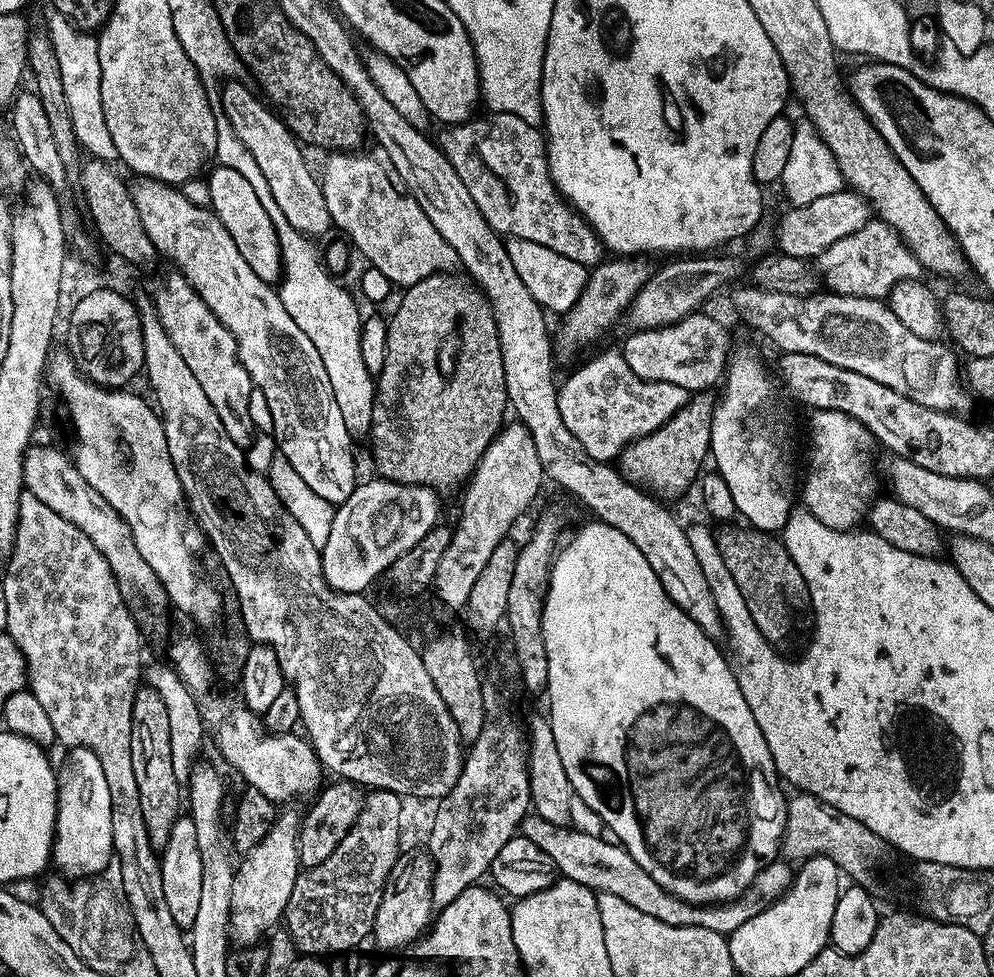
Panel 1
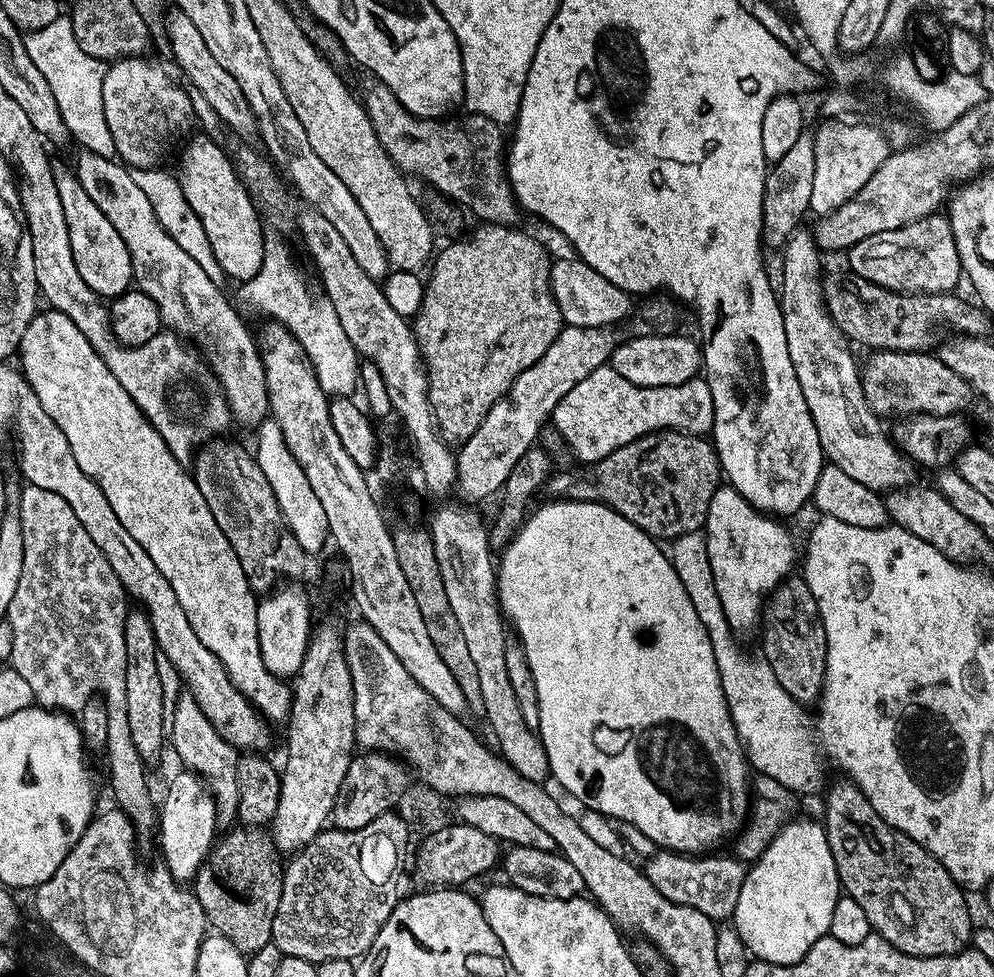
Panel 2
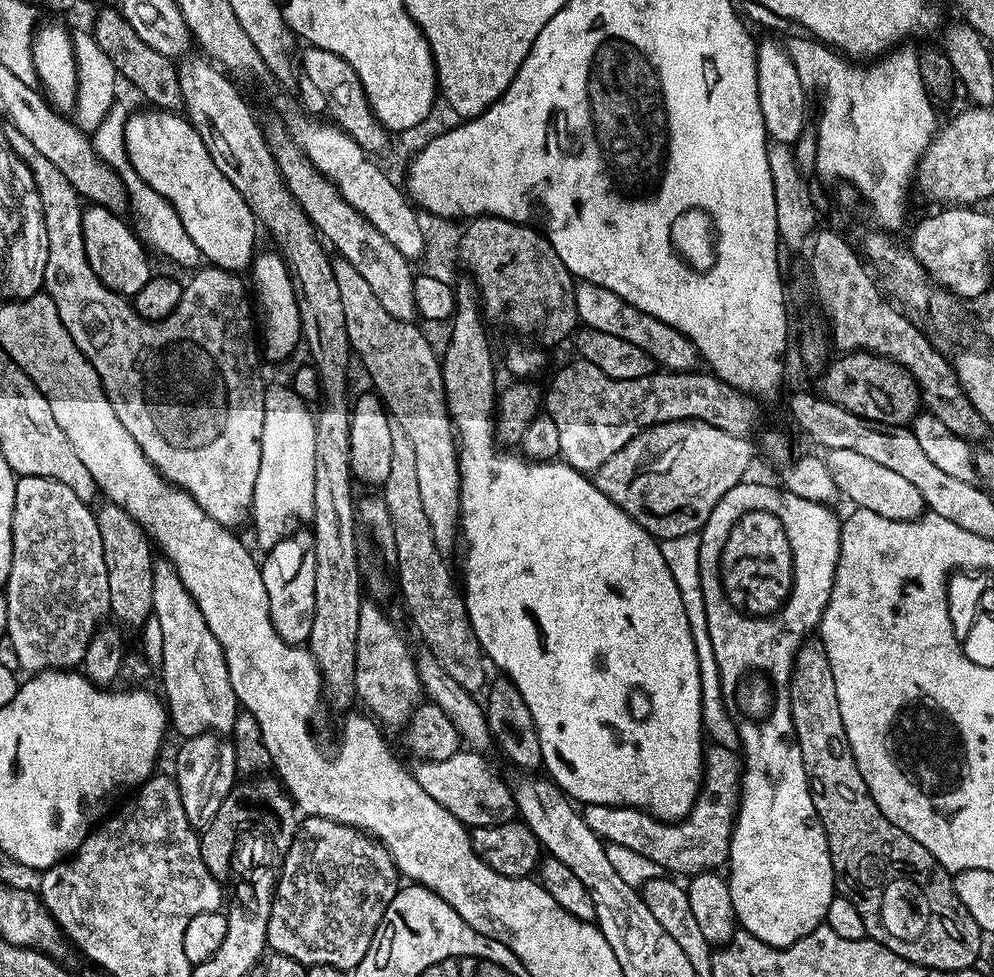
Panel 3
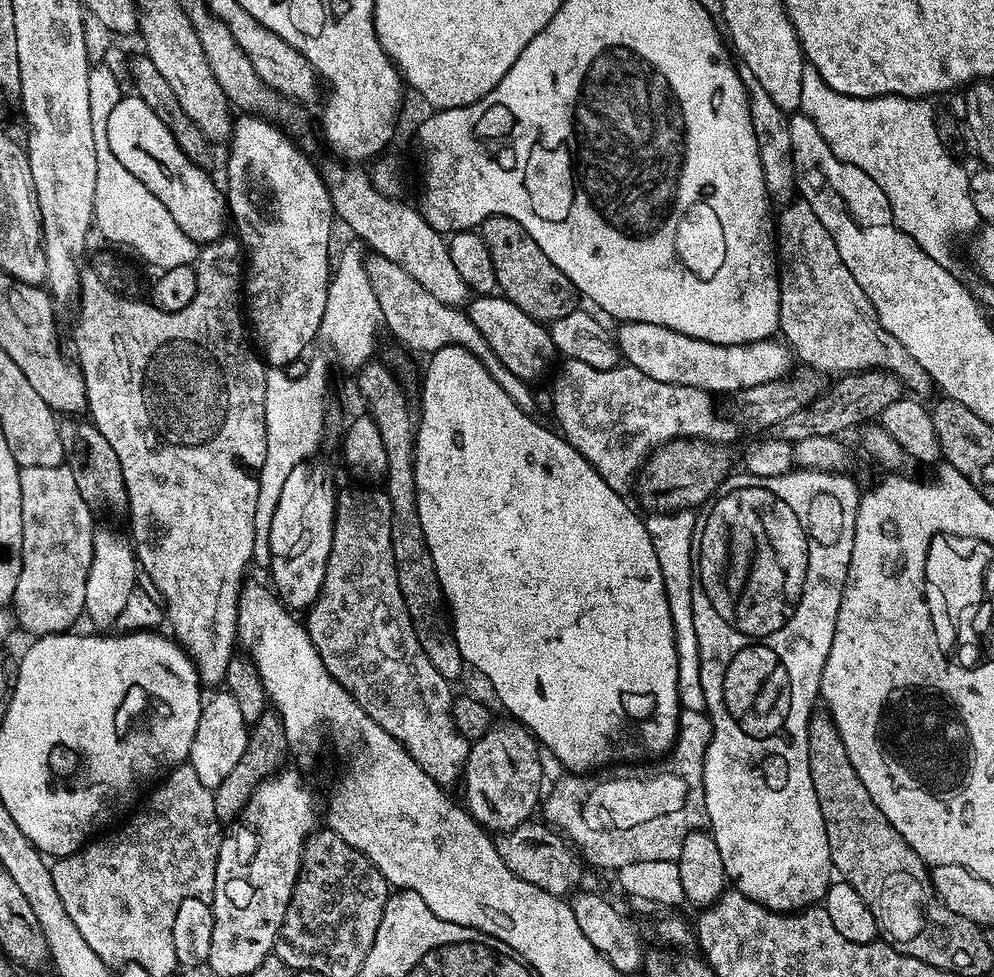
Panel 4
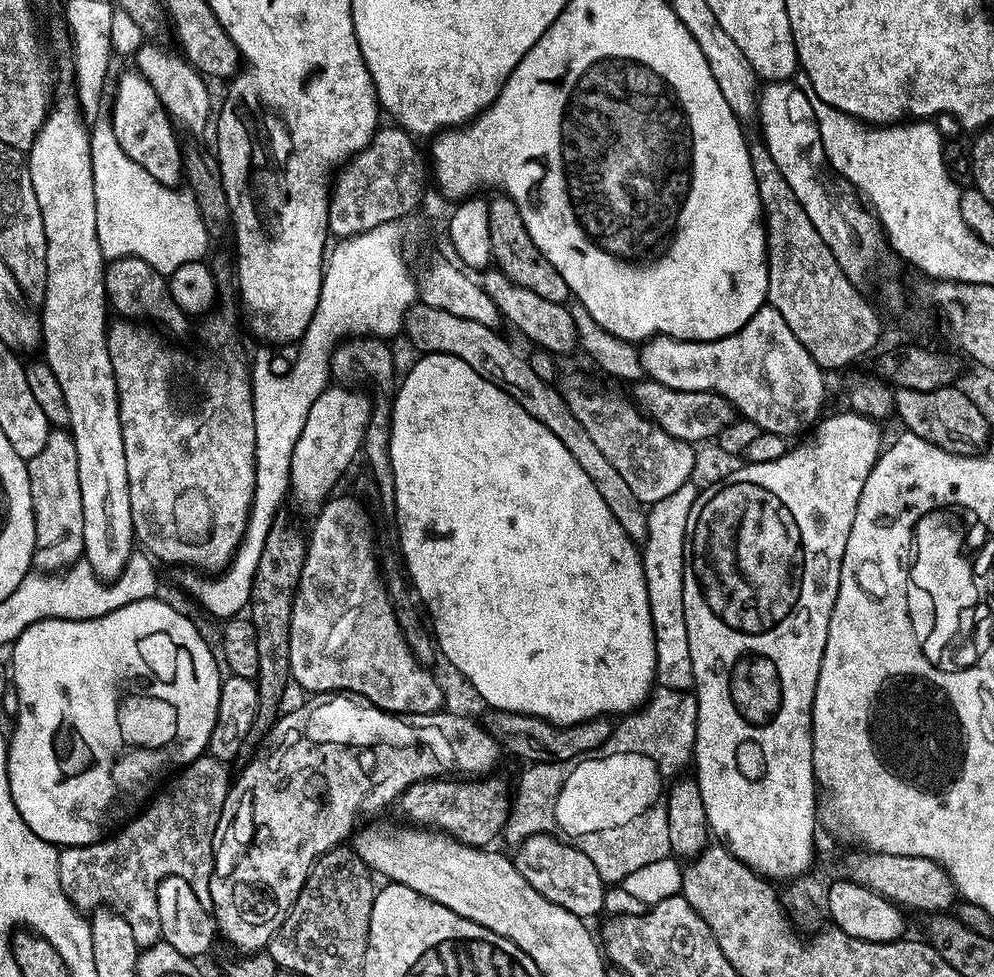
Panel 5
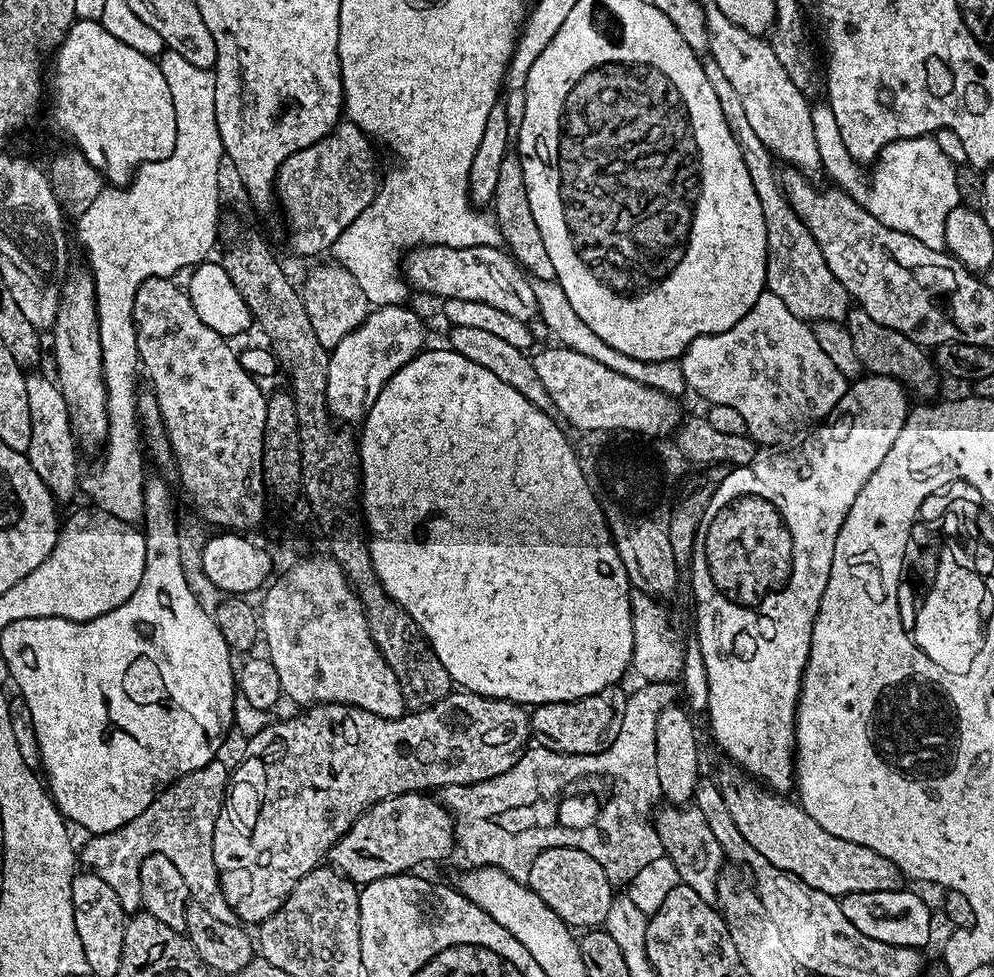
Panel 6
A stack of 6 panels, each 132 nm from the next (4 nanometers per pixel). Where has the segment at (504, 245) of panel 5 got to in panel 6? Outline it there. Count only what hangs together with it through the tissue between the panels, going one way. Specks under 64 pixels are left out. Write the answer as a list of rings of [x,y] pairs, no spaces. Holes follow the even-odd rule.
[[[507,154],[502,158],[497,192],[491,207],[496,208],[494,219],[512,259],[532,280],[555,280],[554,262],[550,262],[550,254],[546,254],[546,242],[542,242],[542,230],[538,230],[538,222],[534,222],[534,214],[530,211],[530,198],[526,194],[526,174],[522,174],[519,155]]]

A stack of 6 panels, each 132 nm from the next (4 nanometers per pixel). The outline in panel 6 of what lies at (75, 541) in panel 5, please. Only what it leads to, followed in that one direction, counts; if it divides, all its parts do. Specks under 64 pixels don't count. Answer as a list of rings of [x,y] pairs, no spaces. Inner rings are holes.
[[[25,375],[26,402],[30,402],[30,446],[26,453],[30,466],[42,482],[52,491],[52,497],[64,502],[78,492],[82,480],[82,471],[76,465],[78,441],[72,431],[72,419],[66,406],[59,383],[55,379],[47,380],[44,376]]]

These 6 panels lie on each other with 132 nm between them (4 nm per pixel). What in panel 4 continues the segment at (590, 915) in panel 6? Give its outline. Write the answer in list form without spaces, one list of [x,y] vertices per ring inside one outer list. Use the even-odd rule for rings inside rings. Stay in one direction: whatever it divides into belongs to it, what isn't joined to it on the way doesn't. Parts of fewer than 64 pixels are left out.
[[[536,823],[520,824],[512,831],[503,833],[496,840],[498,854],[502,862],[506,862],[508,869],[518,878],[555,896],[567,897],[579,885],[576,884],[580,880],[580,864],[576,861],[577,853],[559,831],[553,830],[547,823]]]

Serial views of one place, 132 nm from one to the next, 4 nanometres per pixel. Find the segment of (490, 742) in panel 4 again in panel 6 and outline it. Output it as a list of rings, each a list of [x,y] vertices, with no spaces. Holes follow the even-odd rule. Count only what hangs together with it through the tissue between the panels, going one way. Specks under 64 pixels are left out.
[[[407,792],[364,811],[332,847],[330,864],[341,876],[363,886],[378,878],[411,873],[427,860],[444,860],[456,847],[456,825],[451,812],[435,795]]]

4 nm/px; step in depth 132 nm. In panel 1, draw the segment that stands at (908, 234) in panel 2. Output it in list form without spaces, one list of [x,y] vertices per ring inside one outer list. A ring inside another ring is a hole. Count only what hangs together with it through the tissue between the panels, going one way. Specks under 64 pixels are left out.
[[[879,218],[869,219],[862,230],[838,238],[820,256],[815,257],[814,268],[828,279],[833,293],[838,296],[861,296],[871,300],[884,300],[903,280],[921,279],[922,269],[916,255],[904,244],[904,239],[890,225]]]

